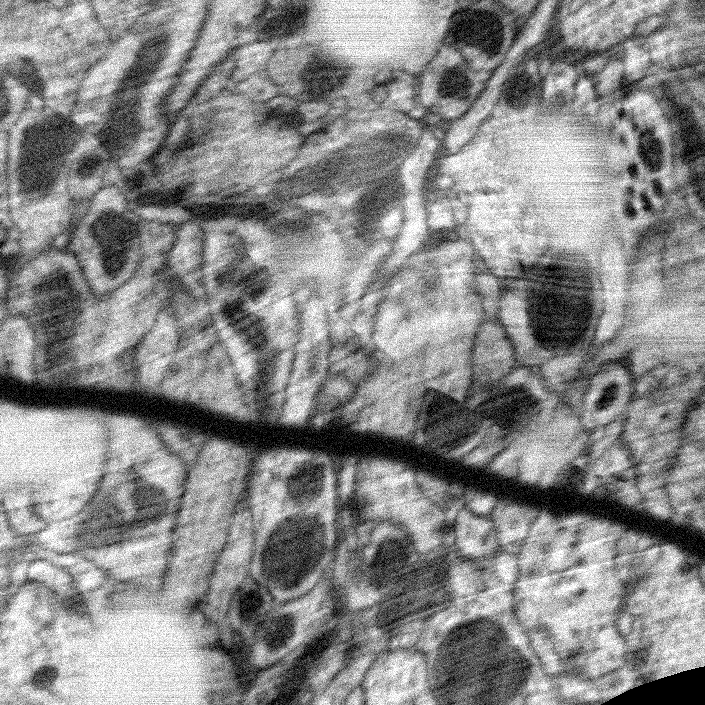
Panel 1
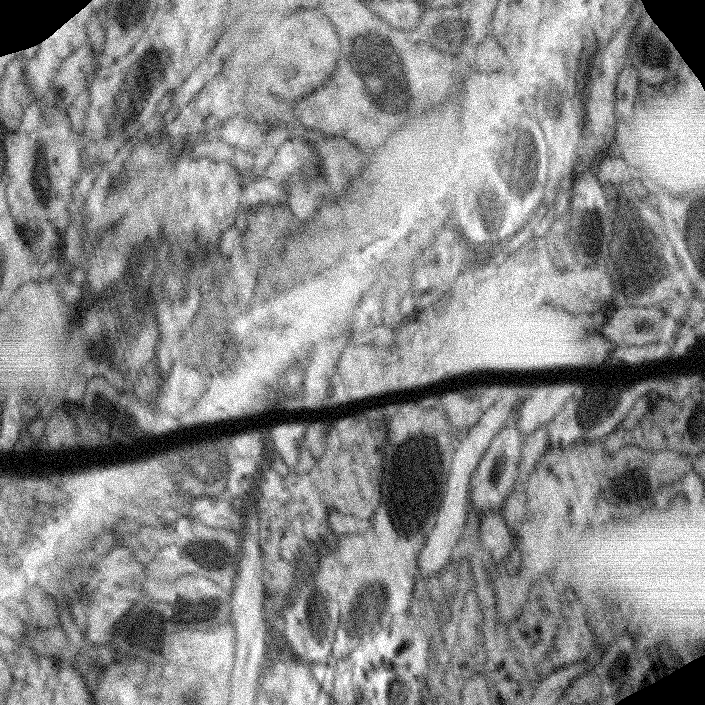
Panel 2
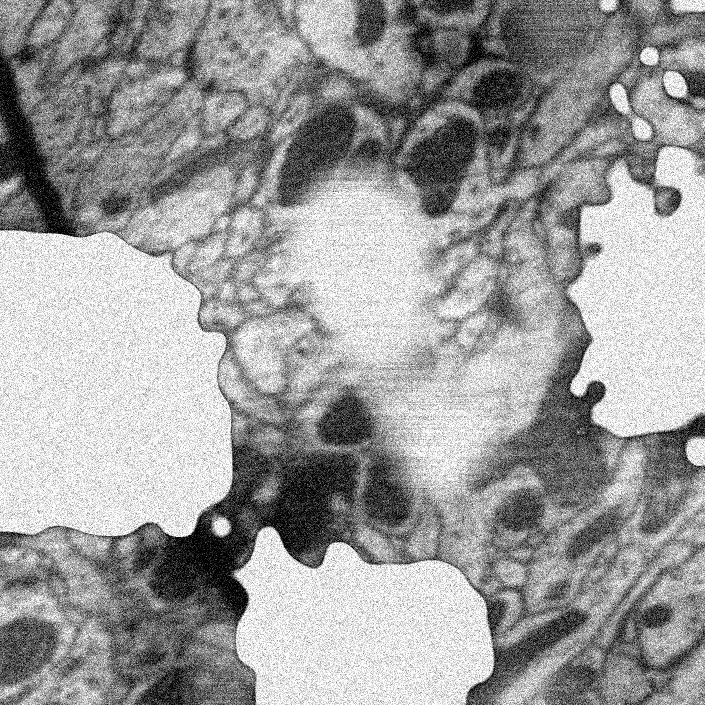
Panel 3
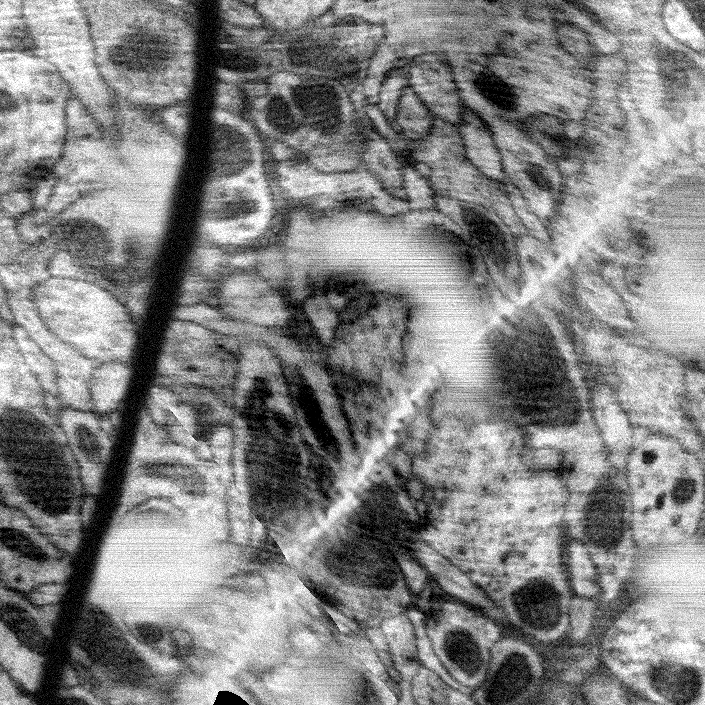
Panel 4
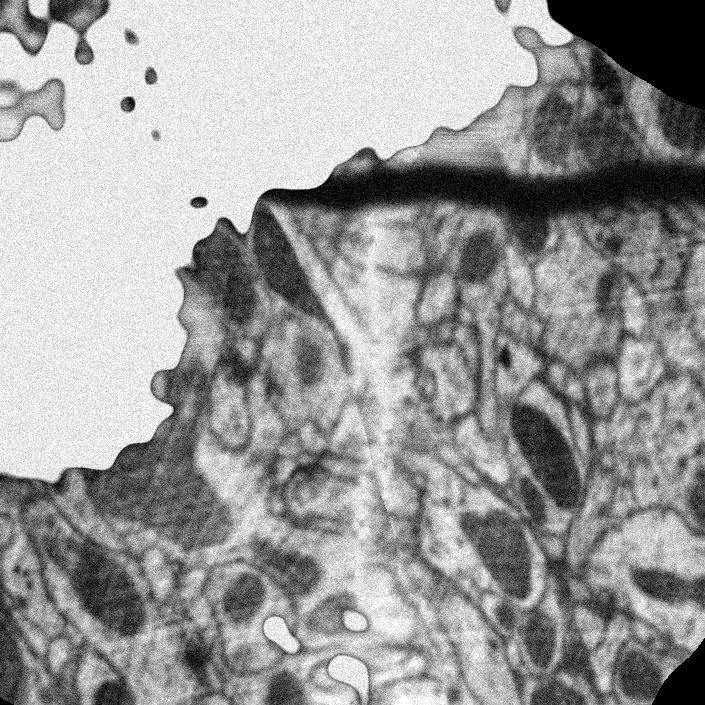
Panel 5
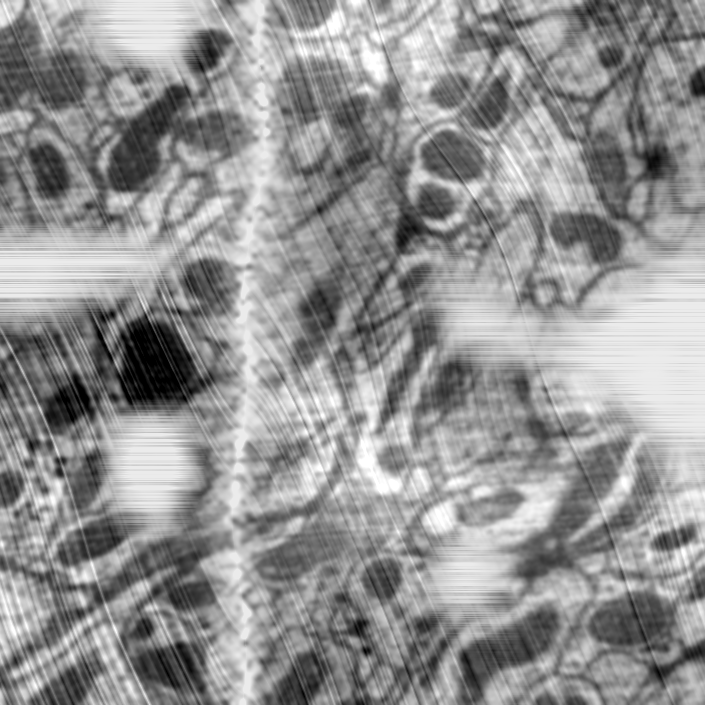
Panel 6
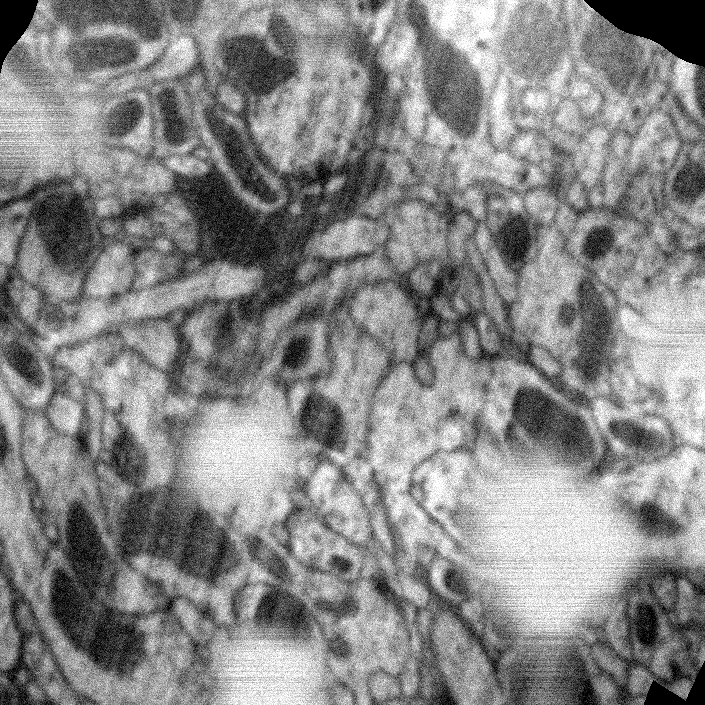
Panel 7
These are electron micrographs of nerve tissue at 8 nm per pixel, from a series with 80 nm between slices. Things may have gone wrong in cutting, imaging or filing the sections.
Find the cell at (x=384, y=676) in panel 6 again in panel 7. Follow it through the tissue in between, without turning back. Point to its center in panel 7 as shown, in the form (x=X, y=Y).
(x=6, y=225)

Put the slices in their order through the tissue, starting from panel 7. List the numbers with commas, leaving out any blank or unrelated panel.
7, 3, 5, 4, 1, 2, 6

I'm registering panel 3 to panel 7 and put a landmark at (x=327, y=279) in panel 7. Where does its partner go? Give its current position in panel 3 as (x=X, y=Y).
(x=281, y=426)

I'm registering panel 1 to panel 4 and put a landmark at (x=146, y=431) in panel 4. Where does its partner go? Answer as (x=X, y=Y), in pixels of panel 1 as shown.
(x=122, y=368)

